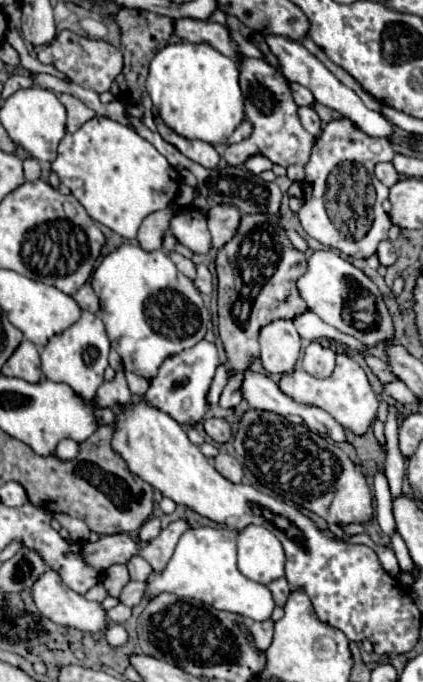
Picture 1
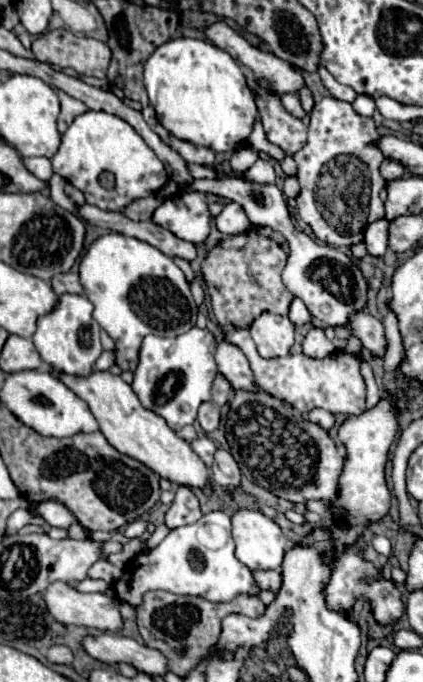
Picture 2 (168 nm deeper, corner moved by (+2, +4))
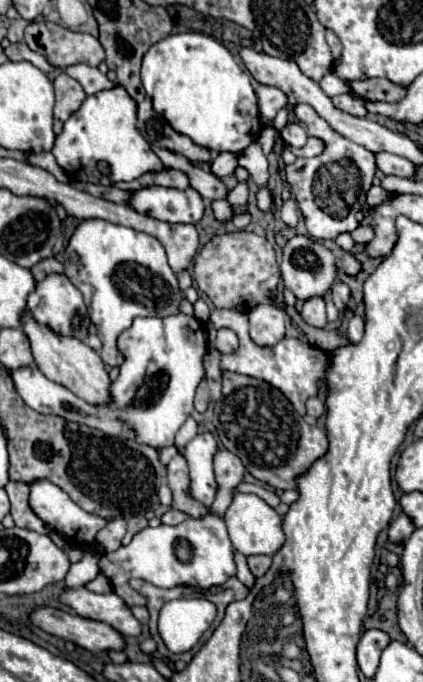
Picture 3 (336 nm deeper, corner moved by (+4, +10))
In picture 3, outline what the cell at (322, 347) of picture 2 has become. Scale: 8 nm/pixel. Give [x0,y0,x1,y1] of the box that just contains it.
[301,298,327,328]

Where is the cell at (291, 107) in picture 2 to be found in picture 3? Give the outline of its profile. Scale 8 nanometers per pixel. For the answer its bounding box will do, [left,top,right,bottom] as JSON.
[257,86,289,126]

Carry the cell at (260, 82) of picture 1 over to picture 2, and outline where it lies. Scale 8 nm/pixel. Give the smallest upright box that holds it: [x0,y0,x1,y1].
[255,94,307,156]

